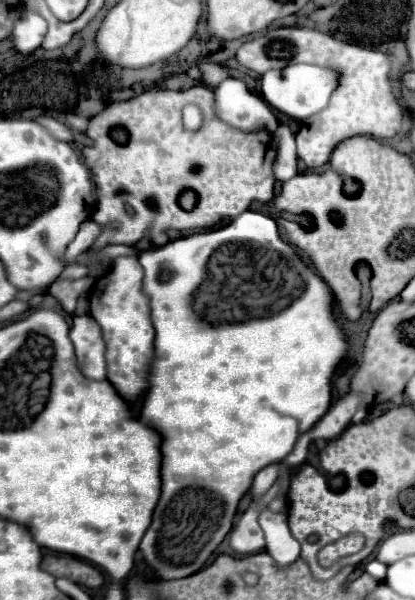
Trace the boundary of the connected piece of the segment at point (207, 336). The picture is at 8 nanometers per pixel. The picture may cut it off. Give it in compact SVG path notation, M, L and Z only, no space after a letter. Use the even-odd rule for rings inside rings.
M245 211L241 213L231 223L217 230L210 230L201 233L195 233L187 237L181 237L174 241L169 241L163 247L155 247L149 249L145 253L139 255L139 263L143 267L143 293L149 297L149 305L151 305L151 319L153 319L153 327L155 327L155 355L151 361L151 369L149 369L149 389L145 391L143 397L143 407L141 407L141 421L145 421L145 425L153 427L155 431L159 431L161 435L161 497L159 503L155 507L153 513L153 523L149 525L139 549L145 555L147 563L157 571L161 581L169 581L169 579L181 579L181 577L189 577L193 573L197 573L205 561L209 559L209 555L215 551L215 547L225 539L225 535L229 533L231 525L233 525L233 515L237 511L239 499L249 491L253 477L267 465L275 463L275 461L283 461L287 457L287 453L293 449L297 437L301 433L305 433L307 429L311 429L319 417L327 411L329 403L331 403L331 375L337 367L337 363L343 359L343 355L347 353L347 341L343 339L343 333L337 325L337 321L331 315L331 289L325 285L325 281L321 281L309 267L305 267L305 263L295 255L293 247L287 245L285 241L281 241L279 233L277 233L277 225L275 221L265 215L265 213L257 213L257 211ZM231 239L243 239L243 241L253 241L253 243L265 243L265 247L271 247L275 251L279 251L281 255L285 255L289 261L293 261L293 265L297 267L297 271L301 273L305 285L305 291L299 299L295 299L295 303L291 303L291 307L285 307L283 311L263 317L263 319L247 319L247 323L225 323L219 327L207 327L207 323L203 323L201 319L195 319L195 311L191 311L191 303L187 303L187 299L191 299L191 291L195 291L195 287L199 287L199 283L203 281L203 267L207 265L207 259L211 255L211 251L215 251L215 247L220 247L231 241Z

